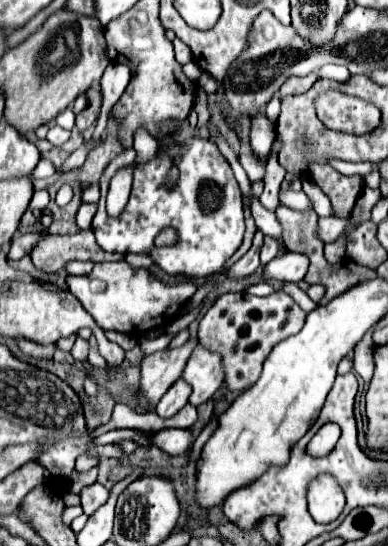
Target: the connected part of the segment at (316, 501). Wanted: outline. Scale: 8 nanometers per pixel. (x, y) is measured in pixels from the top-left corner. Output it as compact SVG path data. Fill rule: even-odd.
M317 476L309 486L307 500L313 520L321 524L333 522L341 514L345 504L343 490L339 488L339 484L335 484L335 480L331 480L331 476Z

